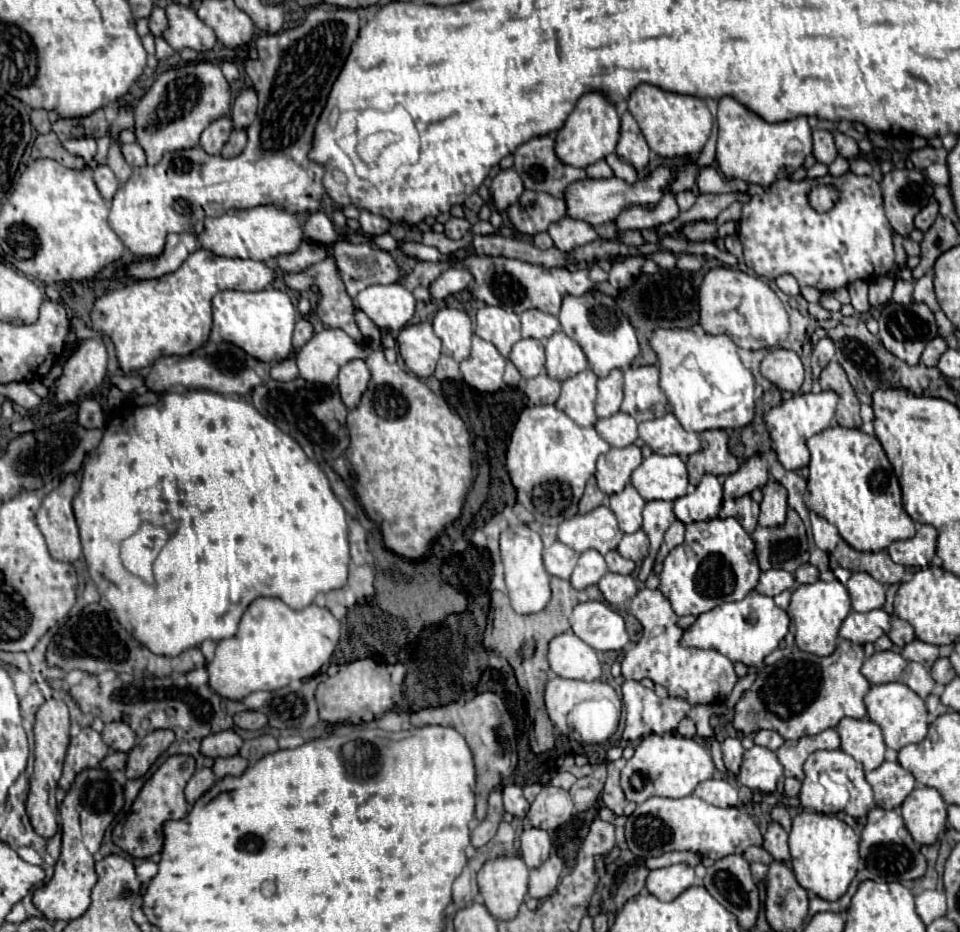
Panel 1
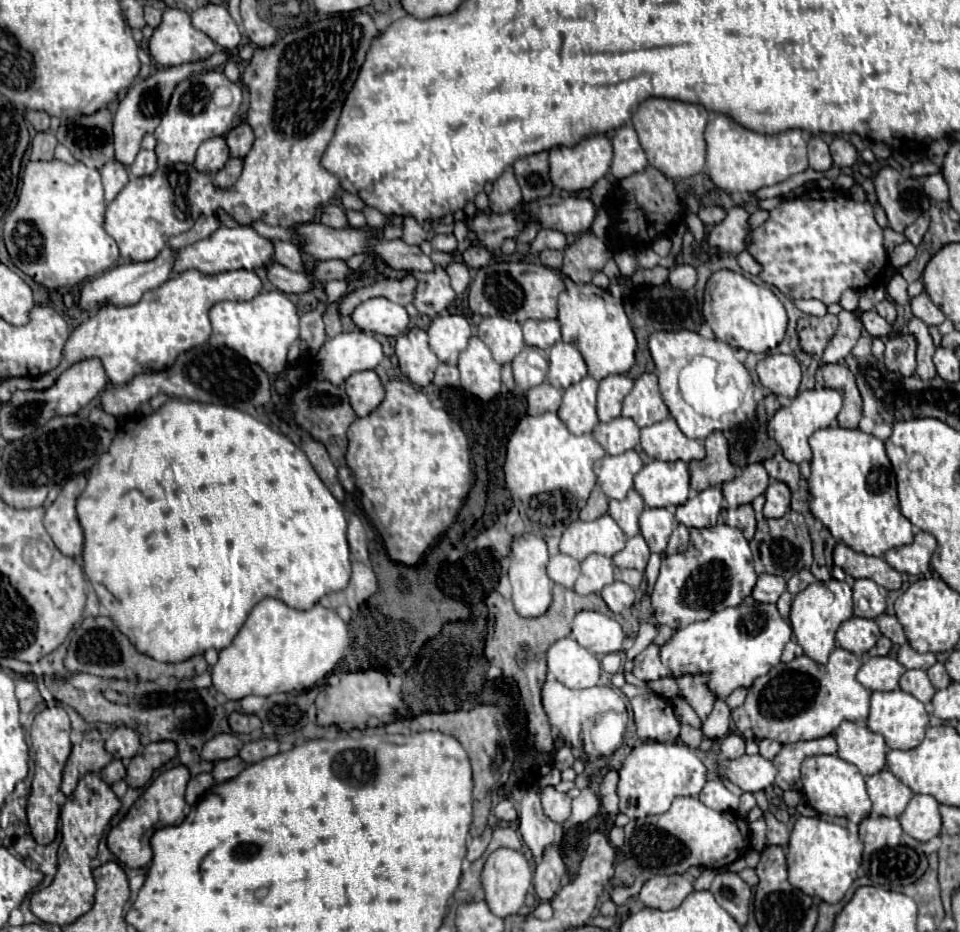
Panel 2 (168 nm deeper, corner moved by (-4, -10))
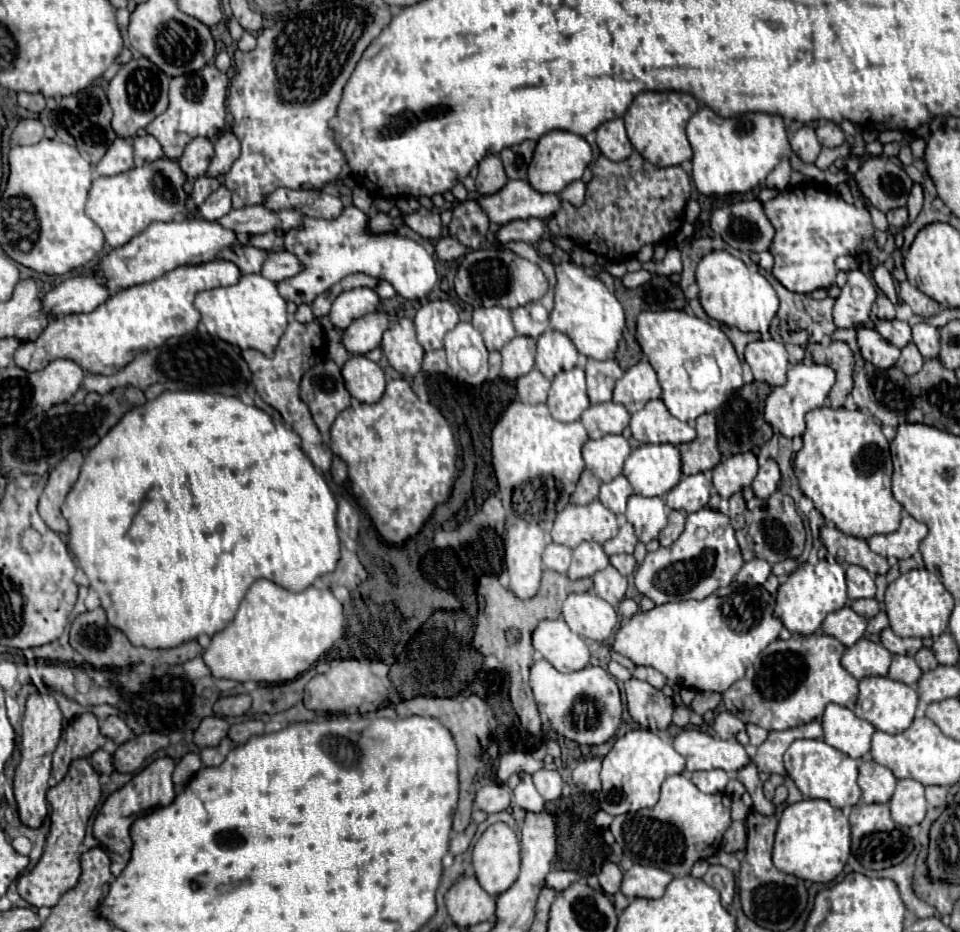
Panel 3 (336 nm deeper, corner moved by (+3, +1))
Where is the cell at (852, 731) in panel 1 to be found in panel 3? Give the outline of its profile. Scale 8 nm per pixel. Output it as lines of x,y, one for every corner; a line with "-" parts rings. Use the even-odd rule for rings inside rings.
830,703
822,717
824,741
838,751
850,755
852,759
860,759
870,751
872,735
876,733
874,725
866,719
856,717
850,709

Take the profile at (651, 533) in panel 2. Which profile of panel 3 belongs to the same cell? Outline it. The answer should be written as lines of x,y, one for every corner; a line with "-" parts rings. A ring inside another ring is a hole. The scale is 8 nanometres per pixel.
632,495
624,515
634,525
636,535
642,543
658,539
660,531
668,523
668,507
660,497

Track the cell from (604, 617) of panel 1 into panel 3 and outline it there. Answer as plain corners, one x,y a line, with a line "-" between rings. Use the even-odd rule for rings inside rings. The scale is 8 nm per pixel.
570,593
562,607
568,627
584,639
606,641
618,625
618,615
604,599
588,593

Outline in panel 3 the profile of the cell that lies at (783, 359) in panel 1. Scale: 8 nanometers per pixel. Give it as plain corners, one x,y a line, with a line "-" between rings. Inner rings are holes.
774,339
768,341
754,341
746,347
746,363
750,365
754,379
764,381
770,387
784,385
786,373
788,373
788,351
784,343
778,343

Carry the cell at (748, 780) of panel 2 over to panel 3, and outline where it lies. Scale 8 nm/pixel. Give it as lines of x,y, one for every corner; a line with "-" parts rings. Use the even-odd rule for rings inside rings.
698,729
680,731
672,743
674,749
686,757
688,771
722,769
726,773
736,773
752,761
744,745
740,745
736,739
722,741

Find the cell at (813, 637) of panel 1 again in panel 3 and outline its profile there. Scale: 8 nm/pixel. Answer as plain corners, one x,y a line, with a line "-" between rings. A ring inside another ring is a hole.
822,559
818,565
802,563
792,575
786,577
786,581
778,587
776,597
776,609
774,615
784,623
784,627
790,633
800,635
812,635
822,625
824,617
828,613
840,611
846,605
846,579
844,579
844,567
836,561

